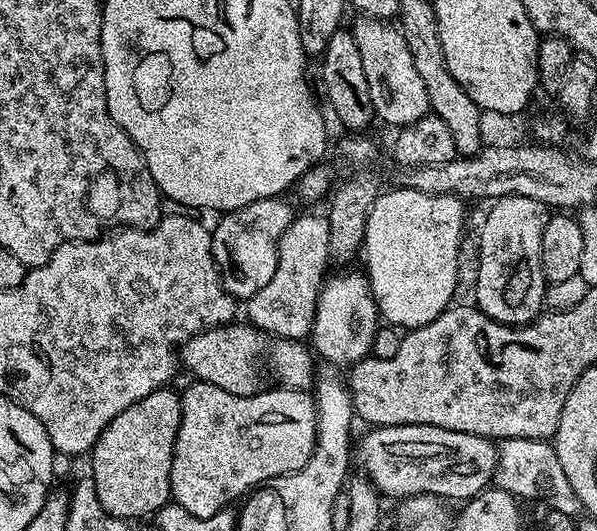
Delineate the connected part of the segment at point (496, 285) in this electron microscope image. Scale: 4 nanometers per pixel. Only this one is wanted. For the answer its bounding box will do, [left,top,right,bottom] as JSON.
[474,194,548,326]

